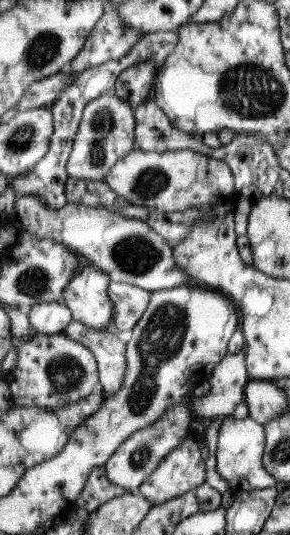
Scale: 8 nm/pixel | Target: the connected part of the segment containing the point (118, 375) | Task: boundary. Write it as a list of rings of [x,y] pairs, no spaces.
[[[73,317],[63,333],[93,352],[98,362],[99,386],[105,392],[103,399],[118,392],[126,381],[127,361],[126,345],[115,331],[87,327]]]

